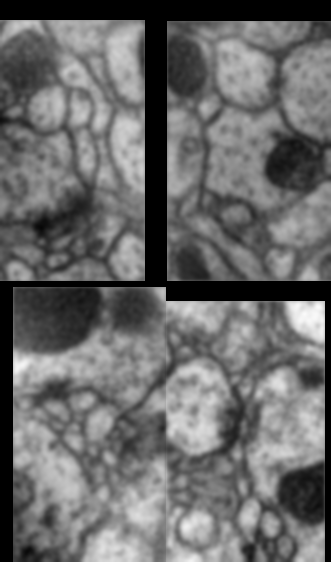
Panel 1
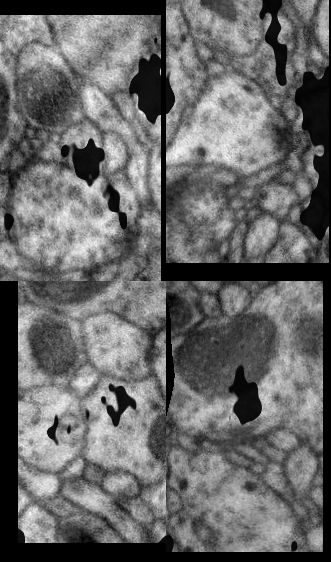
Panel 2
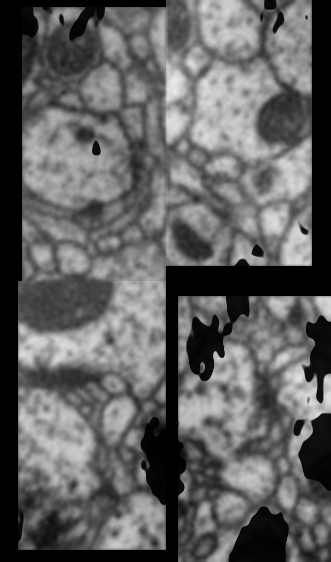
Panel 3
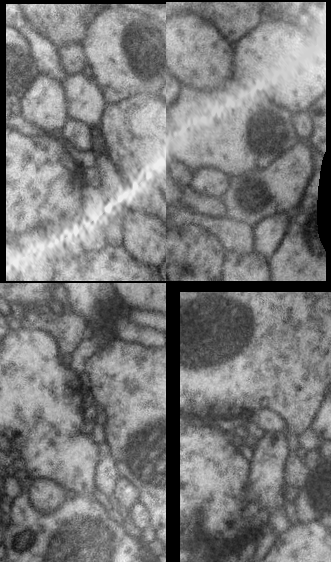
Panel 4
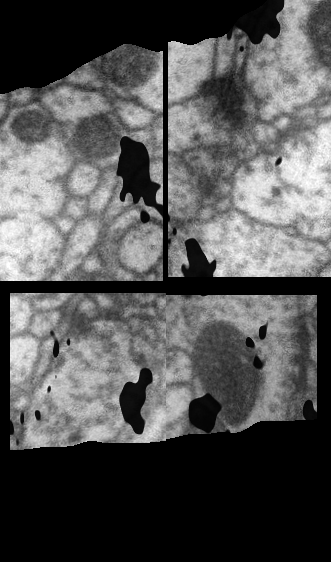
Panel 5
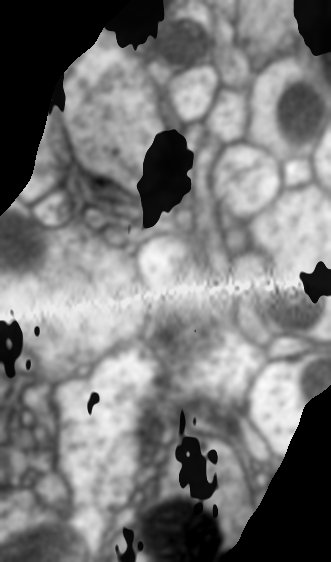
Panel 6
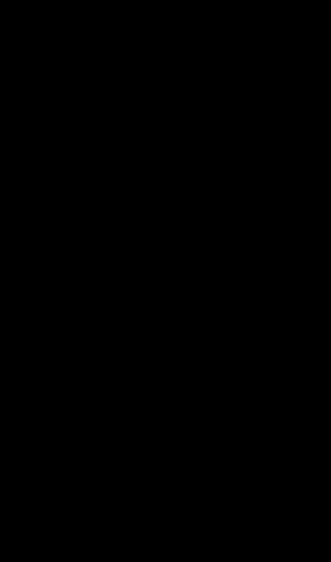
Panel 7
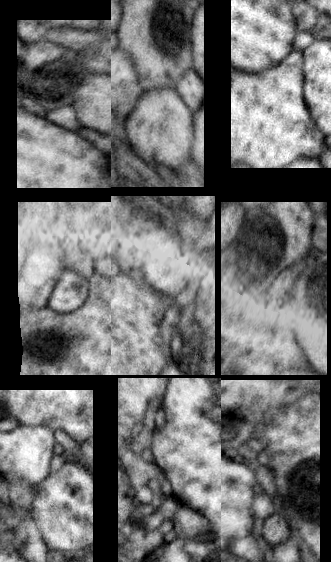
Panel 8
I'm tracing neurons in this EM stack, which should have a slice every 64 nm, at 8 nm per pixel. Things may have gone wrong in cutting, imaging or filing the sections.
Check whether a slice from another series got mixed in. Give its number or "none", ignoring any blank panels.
none

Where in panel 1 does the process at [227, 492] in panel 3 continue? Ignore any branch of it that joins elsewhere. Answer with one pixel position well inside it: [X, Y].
[195, 526]

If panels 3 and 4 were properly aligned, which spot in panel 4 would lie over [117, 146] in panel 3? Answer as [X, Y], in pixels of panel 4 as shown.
[62, 165]

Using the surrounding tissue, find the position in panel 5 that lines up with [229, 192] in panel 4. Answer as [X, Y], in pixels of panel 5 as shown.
[96, 157]

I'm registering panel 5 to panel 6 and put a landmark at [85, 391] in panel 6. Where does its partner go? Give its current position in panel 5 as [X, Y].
[304, 217]

